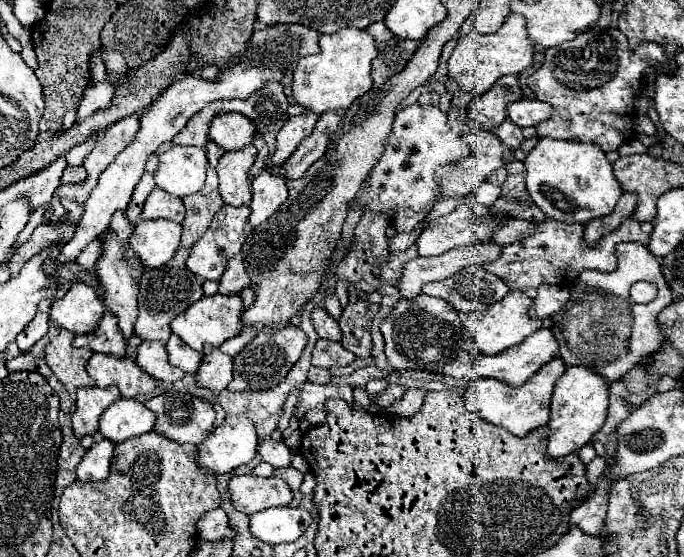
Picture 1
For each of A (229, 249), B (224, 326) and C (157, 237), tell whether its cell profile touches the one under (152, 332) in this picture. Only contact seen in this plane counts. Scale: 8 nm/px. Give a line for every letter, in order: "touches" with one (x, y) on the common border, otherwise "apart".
A: touches (194, 273)
B: touches (182, 312)
C: touches (157, 267)

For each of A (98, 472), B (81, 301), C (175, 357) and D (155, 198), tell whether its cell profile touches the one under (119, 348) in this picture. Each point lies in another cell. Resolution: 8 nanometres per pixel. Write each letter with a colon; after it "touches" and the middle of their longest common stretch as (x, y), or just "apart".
A: apart
B: touches (94, 328)
C: apart
D: apart

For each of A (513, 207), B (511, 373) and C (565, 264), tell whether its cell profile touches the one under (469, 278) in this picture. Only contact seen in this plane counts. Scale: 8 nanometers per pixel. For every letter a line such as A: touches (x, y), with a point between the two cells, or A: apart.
A: apart
B: touches (444, 300)
C: touches (497, 276)

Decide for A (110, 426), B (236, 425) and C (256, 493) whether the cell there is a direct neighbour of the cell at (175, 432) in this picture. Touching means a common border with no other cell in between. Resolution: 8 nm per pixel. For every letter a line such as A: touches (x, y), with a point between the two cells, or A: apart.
A: touches (155, 414)
B: touches (211, 431)
C: apart

